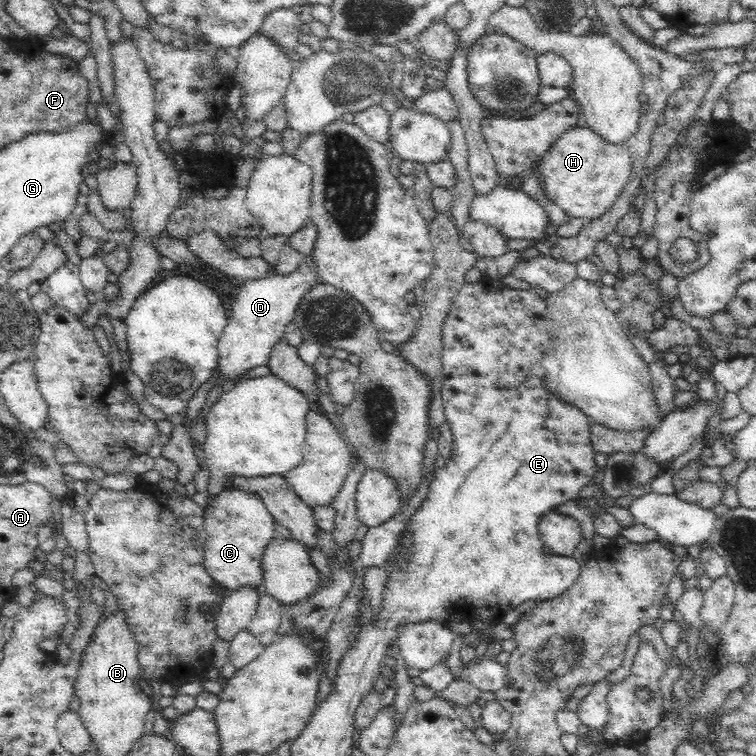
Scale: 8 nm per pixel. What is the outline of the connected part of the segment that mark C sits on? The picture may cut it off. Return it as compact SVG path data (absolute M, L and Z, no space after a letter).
M224 490L221 494L210 497L204 509L205 538L204 562L207 573L215 580L218 588L235 591L240 587L260 586L263 582L261 560L268 543L275 537L275 518L267 509L264 501L256 494L240 490Z

